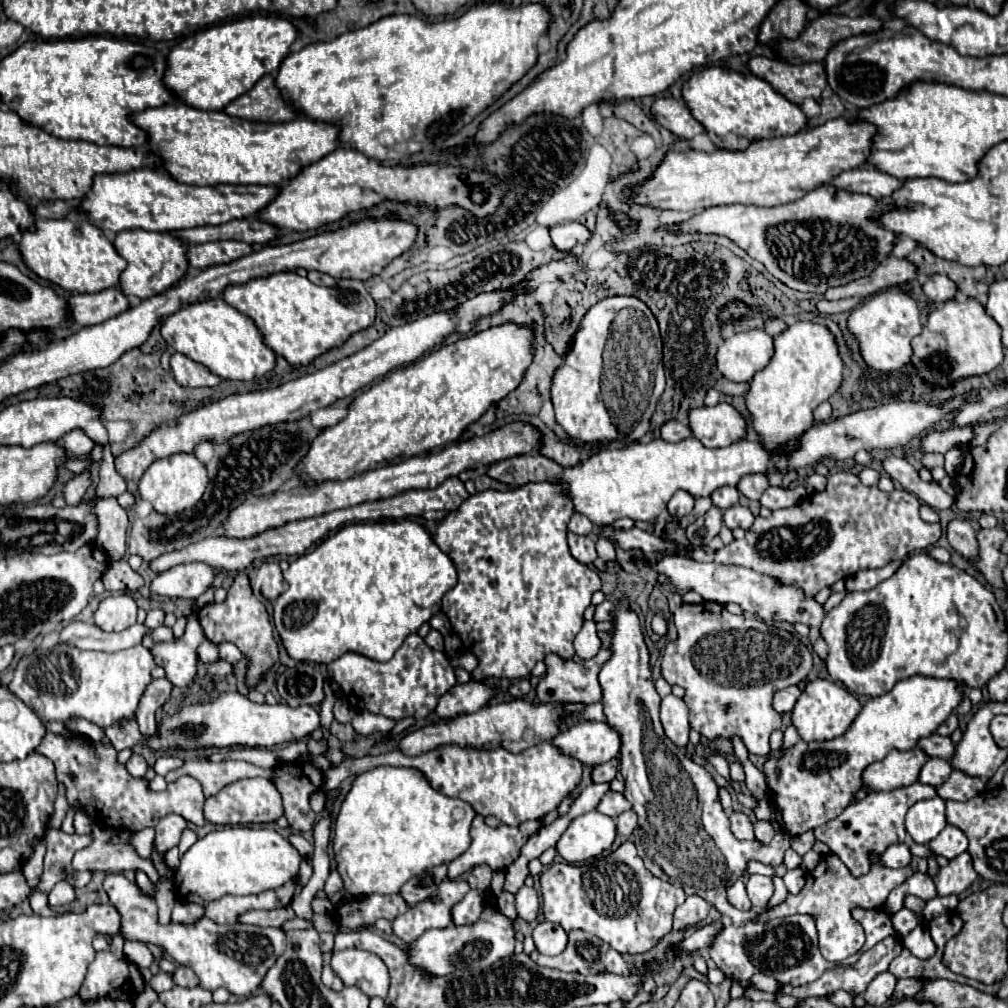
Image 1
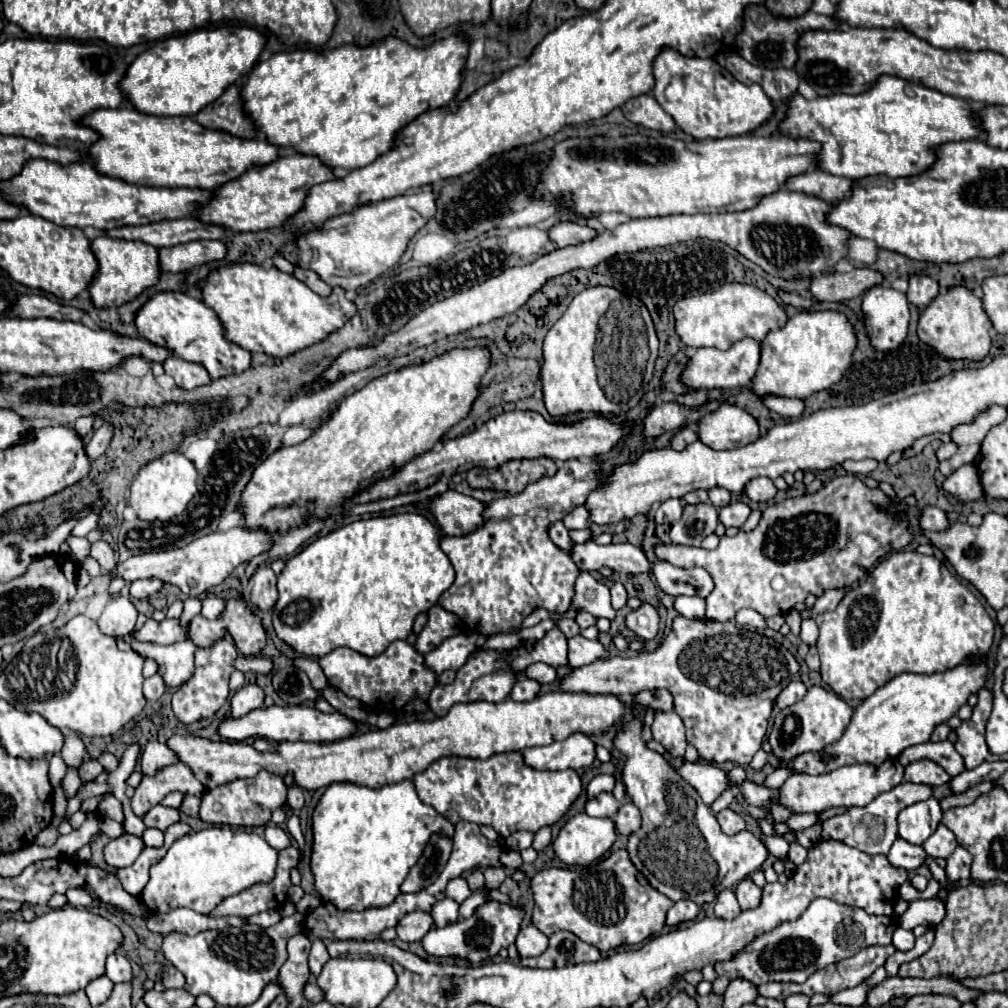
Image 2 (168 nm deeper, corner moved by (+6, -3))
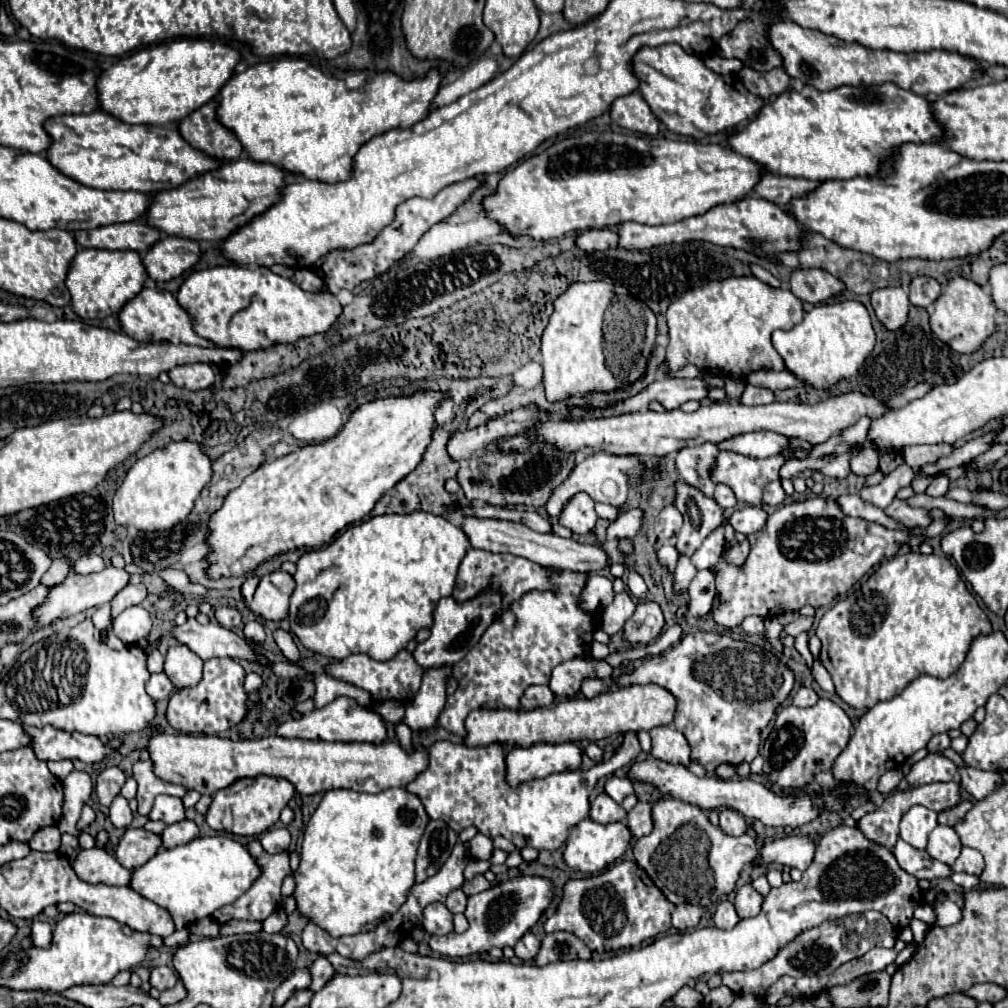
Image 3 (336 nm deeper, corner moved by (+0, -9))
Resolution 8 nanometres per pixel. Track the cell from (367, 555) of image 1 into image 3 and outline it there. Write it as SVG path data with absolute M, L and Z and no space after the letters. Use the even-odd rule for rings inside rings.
M414 511L410 515L380 515L380 517L372 517L368 521L362 521L360 525L352 525L348 527L344 533L340 533L330 545L304 553L298 563L296 563L296 573L294 573L294 591L290 595L290 613L288 613L288 621L290 621L290 629L292 633L300 639L300 643L318 655L324 657L332 657L332 659L346 659L352 653L366 653L376 661L388 661L392 659L398 651L402 651L410 639L416 637L418 629L424 627L432 627L432 611L436 607L436 603L442 597L450 597L452 589L454 589L454 581L456 581L456 571L458 571L458 563L462 561L462 557L466 555L470 543L464 535L464 531L456 525L452 525L450 521L438 517L438 515L430 515L424 511Z

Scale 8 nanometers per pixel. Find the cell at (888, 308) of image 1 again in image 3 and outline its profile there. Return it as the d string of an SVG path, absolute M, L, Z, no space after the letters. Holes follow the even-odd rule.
M886 287L872 291L872 307L886 331L898 331L908 323L910 301L900 287Z

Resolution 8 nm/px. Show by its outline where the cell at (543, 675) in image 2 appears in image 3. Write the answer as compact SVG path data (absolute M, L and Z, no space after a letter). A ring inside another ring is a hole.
M578 657L554 667L548 685L558 697L574 697L580 691L580 683L586 675L604 679L604 677L610 677L610 673L612 673L612 667L608 663Z

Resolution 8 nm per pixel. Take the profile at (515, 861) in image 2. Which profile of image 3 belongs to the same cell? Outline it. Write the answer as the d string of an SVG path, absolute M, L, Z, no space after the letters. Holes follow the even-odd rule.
M478 833L474 839L470 839L468 843L464 843L470 851L472 851L472 857L476 859L482 859L482 861L490 861L492 859L492 853L494 853L494 847L492 847L492 839Z

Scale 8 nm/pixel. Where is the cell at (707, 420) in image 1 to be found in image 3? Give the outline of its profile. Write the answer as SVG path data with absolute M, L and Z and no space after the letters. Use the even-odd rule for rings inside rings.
M752 431L724 439L722 443L718 443L718 449L748 455L748 457L770 457L782 453L786 445L788 439L784 435L778 435L774 431Z

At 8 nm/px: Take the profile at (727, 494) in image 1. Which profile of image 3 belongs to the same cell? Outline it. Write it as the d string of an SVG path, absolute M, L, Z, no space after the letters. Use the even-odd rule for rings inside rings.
M716 485L716 491L714 491L714 501L722 507L722 509L730 509L736 505L736 497L732 493L730 487L726 485Z

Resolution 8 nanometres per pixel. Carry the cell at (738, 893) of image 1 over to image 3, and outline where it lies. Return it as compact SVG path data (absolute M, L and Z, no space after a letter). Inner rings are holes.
M722 901L716 907L716 913L714 913L714 925L716 927L720 927L720 929L732 929L738 921L740 921L740 917L738 917L738 913L734 909L734 903Z

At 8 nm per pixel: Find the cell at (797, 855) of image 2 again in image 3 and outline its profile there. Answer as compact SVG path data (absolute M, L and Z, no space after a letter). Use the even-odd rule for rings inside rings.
M790 835L790 837L766 841L760 847L758 861L760 863L780 863L780 865L788 865L788 867L796 867L804 871L812 863L814 851L816 851L816 845L812 843L812 835L806 835L806 837Z

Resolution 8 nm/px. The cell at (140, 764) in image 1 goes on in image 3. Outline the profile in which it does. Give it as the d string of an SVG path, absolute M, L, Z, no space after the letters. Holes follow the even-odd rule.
M158 673L158 675L152 675L150 681L146 683L146 693L154 699L154 701L160 701L160 699L168 699L172 695L172 689L174 685L170 683L170 679L166 677L166 673Z

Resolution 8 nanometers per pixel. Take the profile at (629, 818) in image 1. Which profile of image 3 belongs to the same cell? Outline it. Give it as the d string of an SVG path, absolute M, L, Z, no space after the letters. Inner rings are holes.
M636 803L634 809L628 813L626 817L626 825L628 829L632 831L632 835L638 839L638 837L644 837L644 835L650 835L652 831L652 815L650 815L650 803Z

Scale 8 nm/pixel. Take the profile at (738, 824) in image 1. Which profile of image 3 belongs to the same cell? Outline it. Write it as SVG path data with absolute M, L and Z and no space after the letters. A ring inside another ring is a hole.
M722 809L720 811L720 829L726 835L738 837L746 833L746 821L744 815L738 815L738 811L730 811L730 809Z

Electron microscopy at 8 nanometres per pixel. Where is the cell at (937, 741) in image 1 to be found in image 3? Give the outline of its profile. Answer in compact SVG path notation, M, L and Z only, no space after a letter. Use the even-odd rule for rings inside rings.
M970 765L958 767L958 775L960 775L960 787L964 787L978 801L1002 785L1002 779L998 773L982 771L982 769L976 769Z

